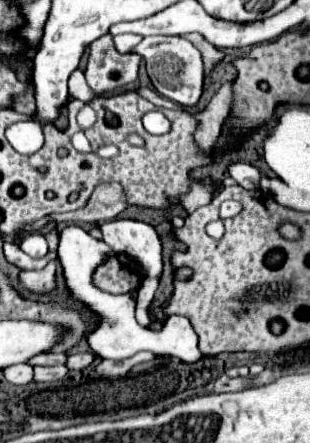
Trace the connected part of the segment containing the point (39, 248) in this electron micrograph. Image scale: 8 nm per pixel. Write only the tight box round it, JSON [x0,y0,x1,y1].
[20,234,48,258]

